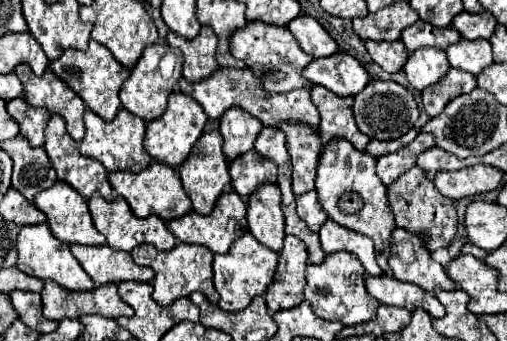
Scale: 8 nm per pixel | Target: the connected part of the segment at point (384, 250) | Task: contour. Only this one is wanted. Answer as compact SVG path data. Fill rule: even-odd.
M331 138L321 154L319 154L319 166L317 166L317 196L321 206L327 210L329 218L335 220L337 224L343 224L345 228L357 230L359 234L369 236L375 242L375 254L377 254L377 264L389 272L389 252L391 252L391 230L395 228L395 216L391 212L391 206L387 202L387 186L379 180L375 174L375 158L367 152L359 152L351 146L351 142L343 138ZM347 192L359 194L363 200L363 208L357 214L345 214L339 210L339 198Z

